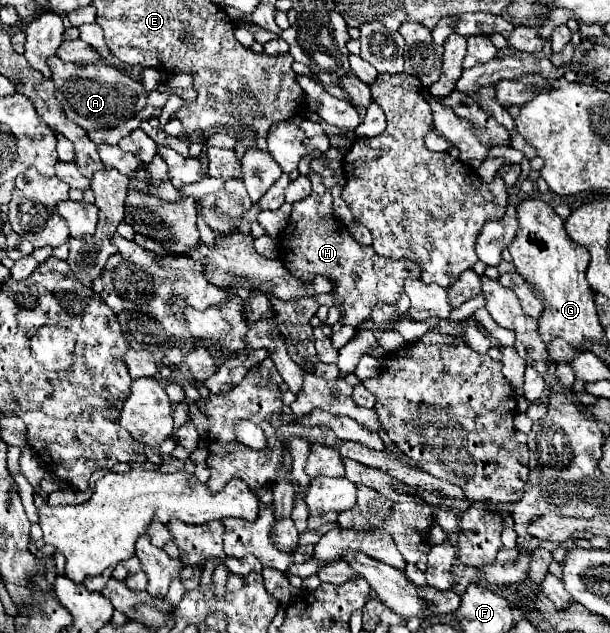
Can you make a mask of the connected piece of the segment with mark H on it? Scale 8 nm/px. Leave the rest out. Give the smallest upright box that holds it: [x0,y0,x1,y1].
[278,157,420,331]

